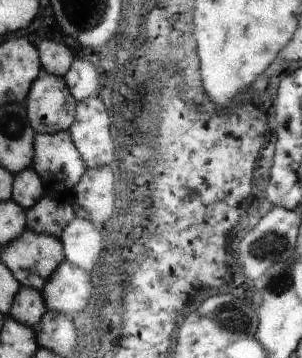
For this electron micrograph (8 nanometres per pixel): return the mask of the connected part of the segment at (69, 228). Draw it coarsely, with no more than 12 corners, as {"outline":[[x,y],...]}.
{"outline":[[75,216],[60,240],[69,264],[91,272],[103,250],[91,221]]}

